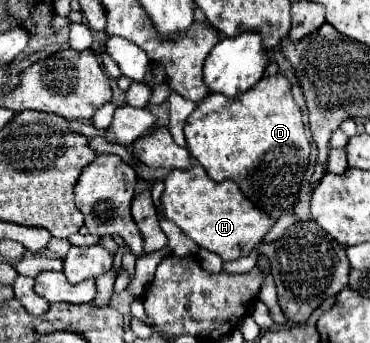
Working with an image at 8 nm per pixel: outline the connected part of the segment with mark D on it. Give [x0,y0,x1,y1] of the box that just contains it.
[184,74,310,218]

